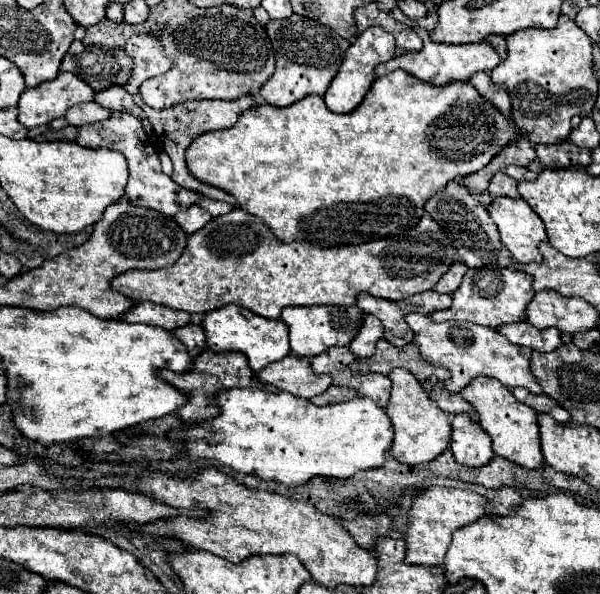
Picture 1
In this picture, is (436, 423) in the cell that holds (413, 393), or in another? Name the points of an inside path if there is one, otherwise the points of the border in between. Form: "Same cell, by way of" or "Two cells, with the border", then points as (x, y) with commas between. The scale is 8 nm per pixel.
Same cell, by way of (415, 412)

